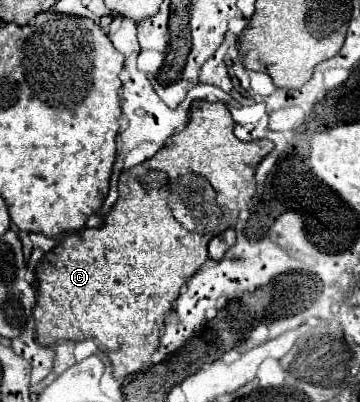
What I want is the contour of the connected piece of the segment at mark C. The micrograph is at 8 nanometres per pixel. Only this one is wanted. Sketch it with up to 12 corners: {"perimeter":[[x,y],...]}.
{"perimeter":[[223,102],[121,172],[37,268],[37,342],[151,365],[271,140]]}

